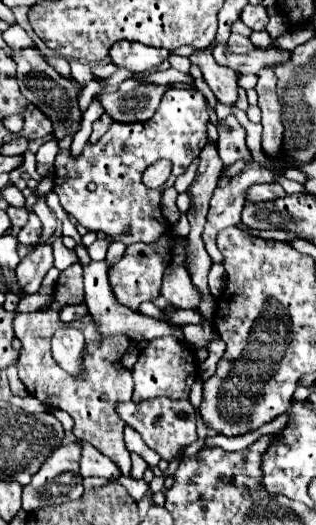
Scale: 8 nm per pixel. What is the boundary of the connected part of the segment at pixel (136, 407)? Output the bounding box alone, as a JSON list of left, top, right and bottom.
[117,398,199,462]

